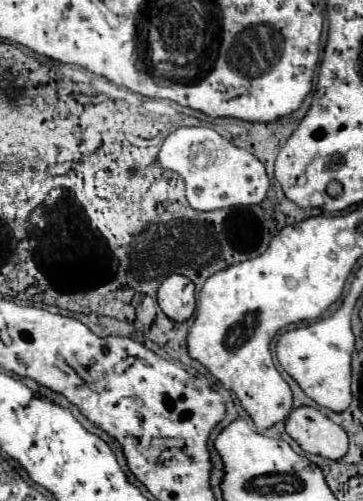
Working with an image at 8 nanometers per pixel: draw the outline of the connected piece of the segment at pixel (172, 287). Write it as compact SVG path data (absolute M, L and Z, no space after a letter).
M181 274L169 276L159 286L159 306L175 322L185 322L195 310L195 284Z

